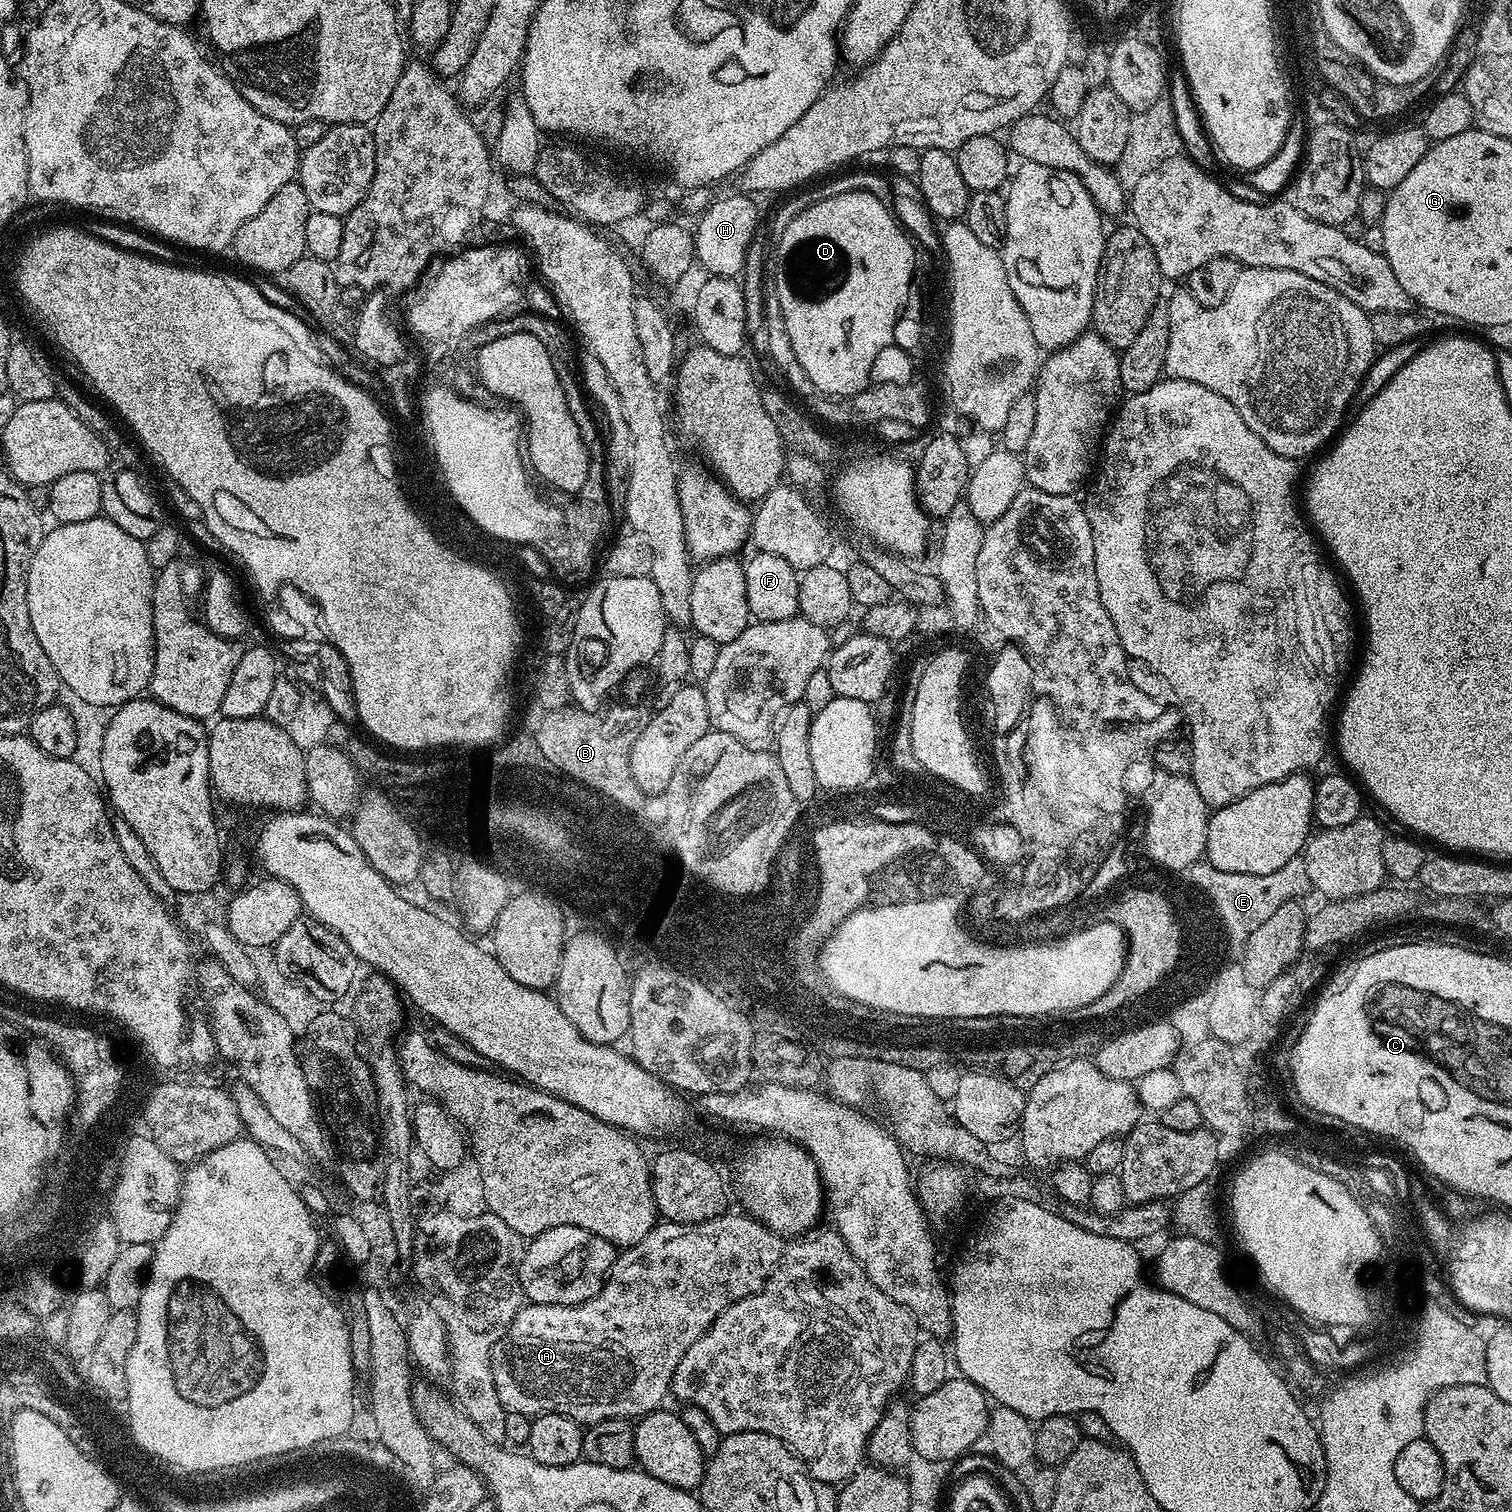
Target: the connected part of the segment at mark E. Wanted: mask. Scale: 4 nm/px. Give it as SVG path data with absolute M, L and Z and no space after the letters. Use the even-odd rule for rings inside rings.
M1297 858L1286 862L1282 870L1274 870L1274 874L1230 874L1226 870L1215 871L1207 862L1197 862L1190 869L1192 880L1205 892L1207 903L1218 907L1224 916L1228 932L1233 941L1240 941L1252 930L1262 926L1278 906L1291 900L1299 901L1304 891L1309 891L1308 875L1303 859Z

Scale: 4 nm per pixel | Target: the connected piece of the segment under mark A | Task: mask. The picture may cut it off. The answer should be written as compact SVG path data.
M725 1214L697 1224L669 1224L667 1222L657 1223L655 1228L642 1238L642 1242L632 1244L623 1249L617 1255L612 1273L608 1276L604 1288L594 1298L590 1298L581 1304L570 1306L558 1306L557 1304L533 1304L525 1303L520 1313L510 1322L508 1333L492 1348L492 1369L494 1370L494 1390L498 1390L498 1398L502 1402L504 1411L507 1413L517 1412L526 1414L530 1418L542 1414L562 1414L566 1418L575 1420L581 1426L597 1424L603 1420L618 1420L621 1418L639 1418L648 1412L655 1412L661 1407L664 1399L669 1399L674 1370L678 1362L682 1362L682 1354L706 1334L706 1330L731 1304L742 1298L752 1296L764 1288L765 1282L776 1268L780 1255L785 1250L786 1244L779 1232L772 1232L761 1224L759 1220L752 1219L747 1214L732 1216Z

